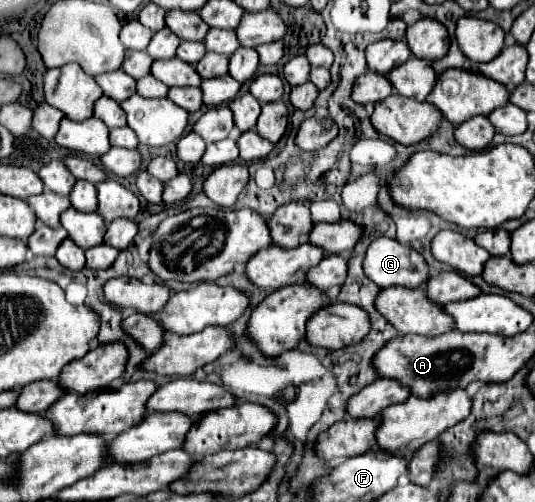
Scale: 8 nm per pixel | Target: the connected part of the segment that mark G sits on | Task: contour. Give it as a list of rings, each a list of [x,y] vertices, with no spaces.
[[[377,237],[363,261],[365,275],[379,287],[423,287],[431,267],[421,253],[389,237]]]

